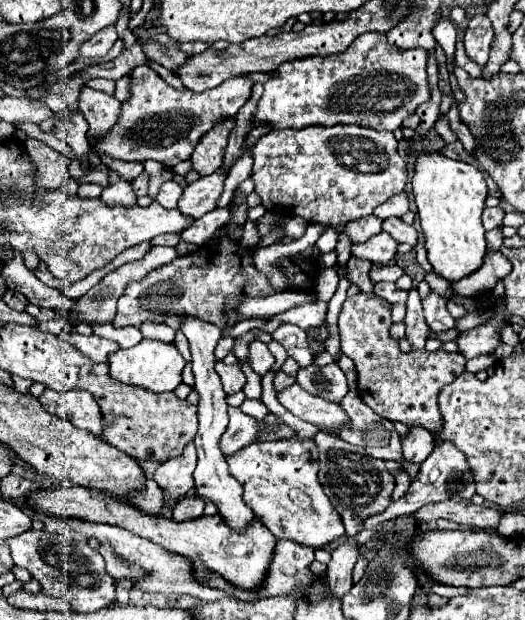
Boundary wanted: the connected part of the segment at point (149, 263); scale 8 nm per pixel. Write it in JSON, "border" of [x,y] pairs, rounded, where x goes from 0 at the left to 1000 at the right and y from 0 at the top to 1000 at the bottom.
{"border":[[[293,397],[270,419],[244,423],[244,426],[236,426],[236,429],[213,435],[213,439],[202,442],[164,477],[156,477],[152,484],[141,487],[141,490],[145,490],[145,497],[141,497],[145,503],[130,513],[130,523],[141,526],[145,519],[164,519],[164,523],[202,523],[202,519],[210,519],[213,510],[221,506],[221,487],[225,487],[225,481],[232,477],[240,458],[251,455],[251,452],[270,452],[282,439],[290,439],[293,432],[301,432],[301,429],[309,429],[309,426],[320,426],[320,423],[331,419],[335,413],[339,413],[339,410],[335,410],[331,400],[320,400],[320,397]]]}

